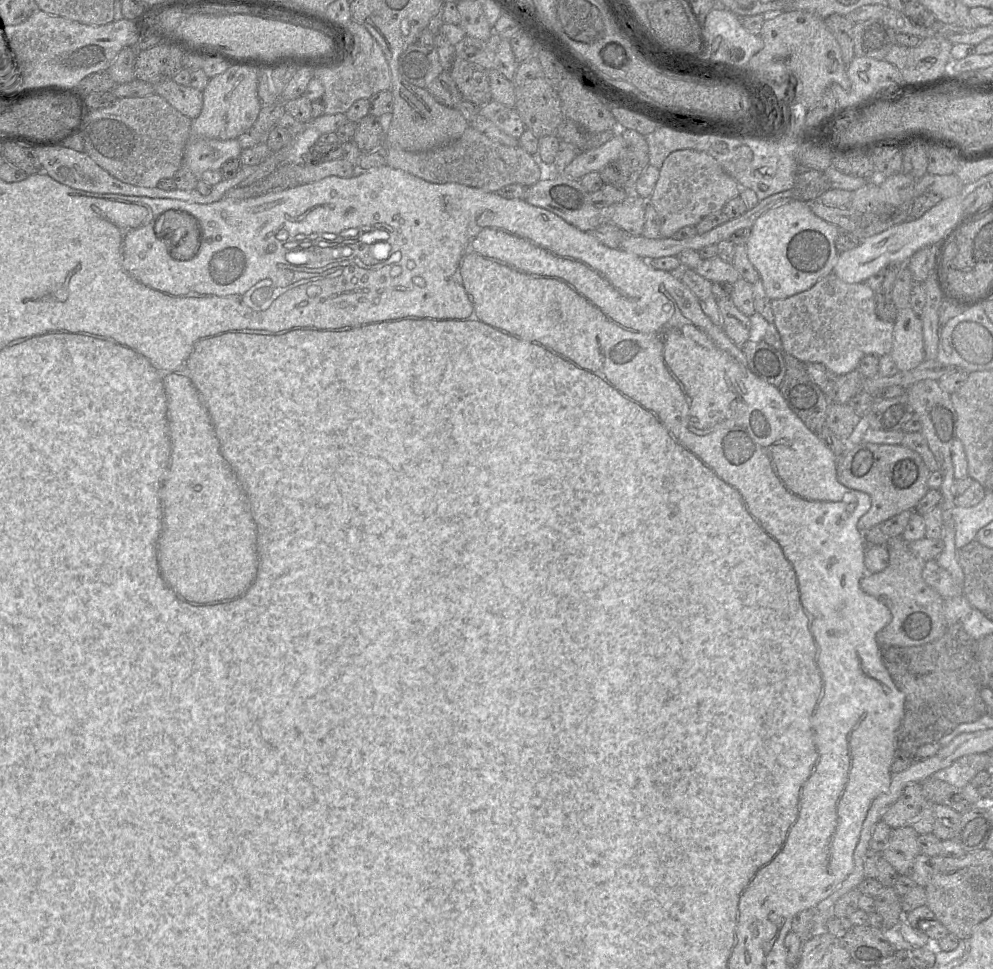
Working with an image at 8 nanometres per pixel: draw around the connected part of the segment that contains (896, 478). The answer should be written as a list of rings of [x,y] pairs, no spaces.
[[[860,442],[848,445],[846,451],[837,457],[837,480],[839,483],[853,490],[867,493],[871,499],[870,509],[858,520],[858,530],[864,531],[903,512],[915,509],[918,502],[925,496],[929,487],[927,480],[930,471],[920,455],[902,444],[887,445]]]

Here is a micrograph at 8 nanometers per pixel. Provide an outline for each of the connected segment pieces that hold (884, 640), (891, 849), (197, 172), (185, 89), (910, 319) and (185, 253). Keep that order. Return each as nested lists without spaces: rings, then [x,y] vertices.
[[[901,536],[890,538],[886,544],[889,554],[887,567],[877,573],[866,573],[860,588],[882,602],[891,613],[891,621],[876,634],[879,647],[920,646],[939,639],[947,625],[943,598],[922,578],[924,562],[915,555]]]
[[[912,826],[892,829],[889,843],[881,852],[900,876],[910,876],[915,860],[921,854],[918,836]]]
[[[190,137],[184,151],[183,166],[200,179],[203,172],[220,170],[225,162],[239,158],[241,151],[237,139]]]
[[[163,79],[153,84],[156,94],[162,96],[171,106],[183,115],[194,119],[203,107],[203,94],[191,86],[183,86],[173,79]]]
[[[909,307],[897,311],[890,356],[899,372],[915,369],[925,360],[922,322]]]
[[[174,211],[173,230],[173,234],[166,234],[163,238],[170,256],[179,261],[191,260],[201,244],[199,220],[187,211]]]

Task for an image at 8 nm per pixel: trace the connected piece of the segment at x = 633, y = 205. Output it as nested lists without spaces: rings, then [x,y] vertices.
[[[631,192],[625,200],[609,211],[609,221],[625,234],[640,236],[645,224],[646,205],[647,200]]]

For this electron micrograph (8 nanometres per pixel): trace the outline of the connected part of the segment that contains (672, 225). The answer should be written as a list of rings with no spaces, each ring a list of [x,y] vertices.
[[[691,149],[674,151],[667,156],[659,169],[659,178],[648,203],[652,204],[660,218],[662,238],[671,238],[686,226],[696,226],[707,215],[721,211],[724,205],[739,195],[741,187],[710,155]]]

